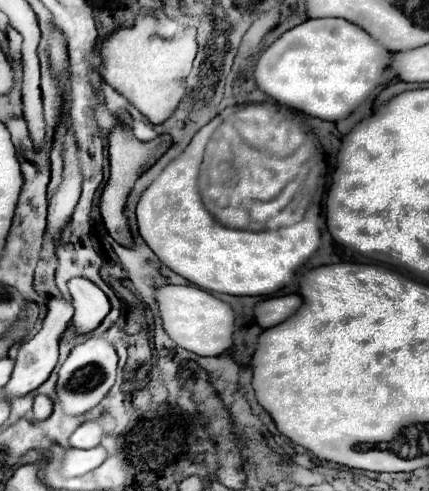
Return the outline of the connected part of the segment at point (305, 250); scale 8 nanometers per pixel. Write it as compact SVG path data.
M216 116L210 124L200 128L188 148L174 158L142 192L136 206L138 232L164 266L202 290L232 296L270 296L280 290L318 250L320 204L310 204L300 222L278 230L250 232L222 226L204 208L198 192L198 172L204 148L222 120L222 116Z

